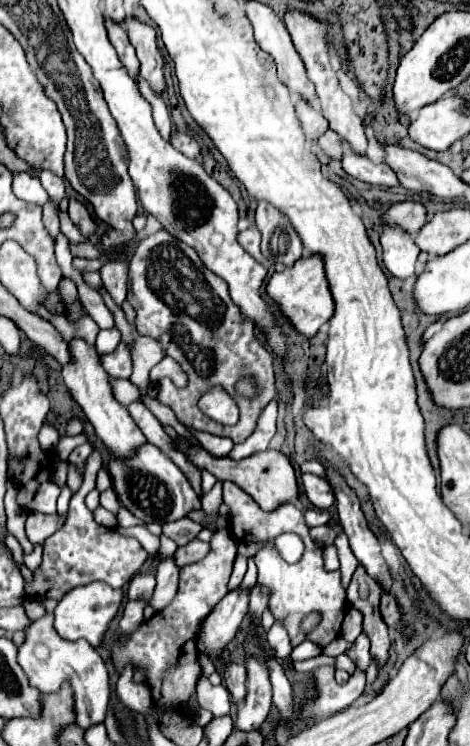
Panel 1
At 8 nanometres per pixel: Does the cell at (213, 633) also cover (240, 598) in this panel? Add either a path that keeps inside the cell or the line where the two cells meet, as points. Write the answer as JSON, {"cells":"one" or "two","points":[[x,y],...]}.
{"cells":"one","points":[[229,624]]}

